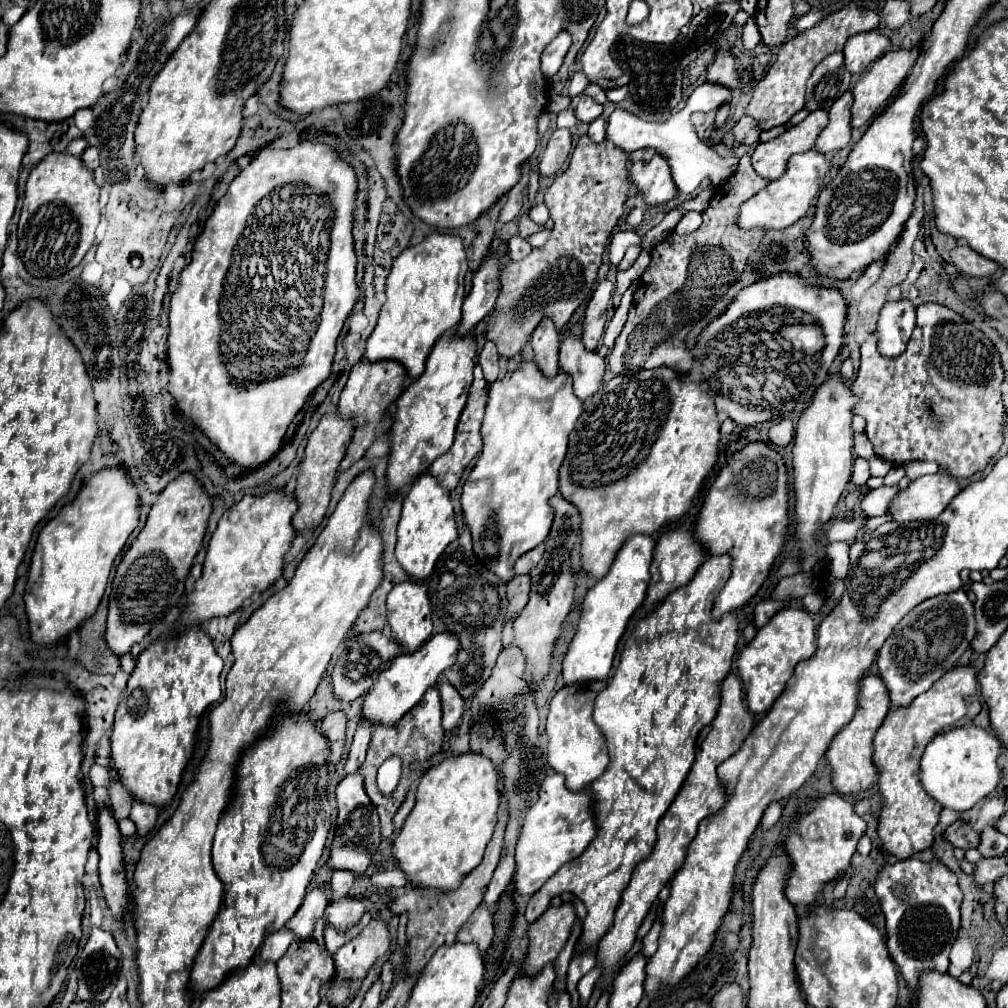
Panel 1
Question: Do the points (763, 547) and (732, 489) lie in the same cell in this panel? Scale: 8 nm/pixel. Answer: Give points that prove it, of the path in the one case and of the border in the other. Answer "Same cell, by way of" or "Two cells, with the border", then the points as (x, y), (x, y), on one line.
Same cell, by way of (764, 546), (748, 520)

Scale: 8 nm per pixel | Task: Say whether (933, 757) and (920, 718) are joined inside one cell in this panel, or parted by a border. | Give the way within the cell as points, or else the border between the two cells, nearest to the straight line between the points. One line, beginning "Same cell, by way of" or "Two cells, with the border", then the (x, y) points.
Two cells, with the border (944, 808), (921, 787), (919, 763), (927, 745), (937, 735), (946, 733), (951, 729), (972, 724)

